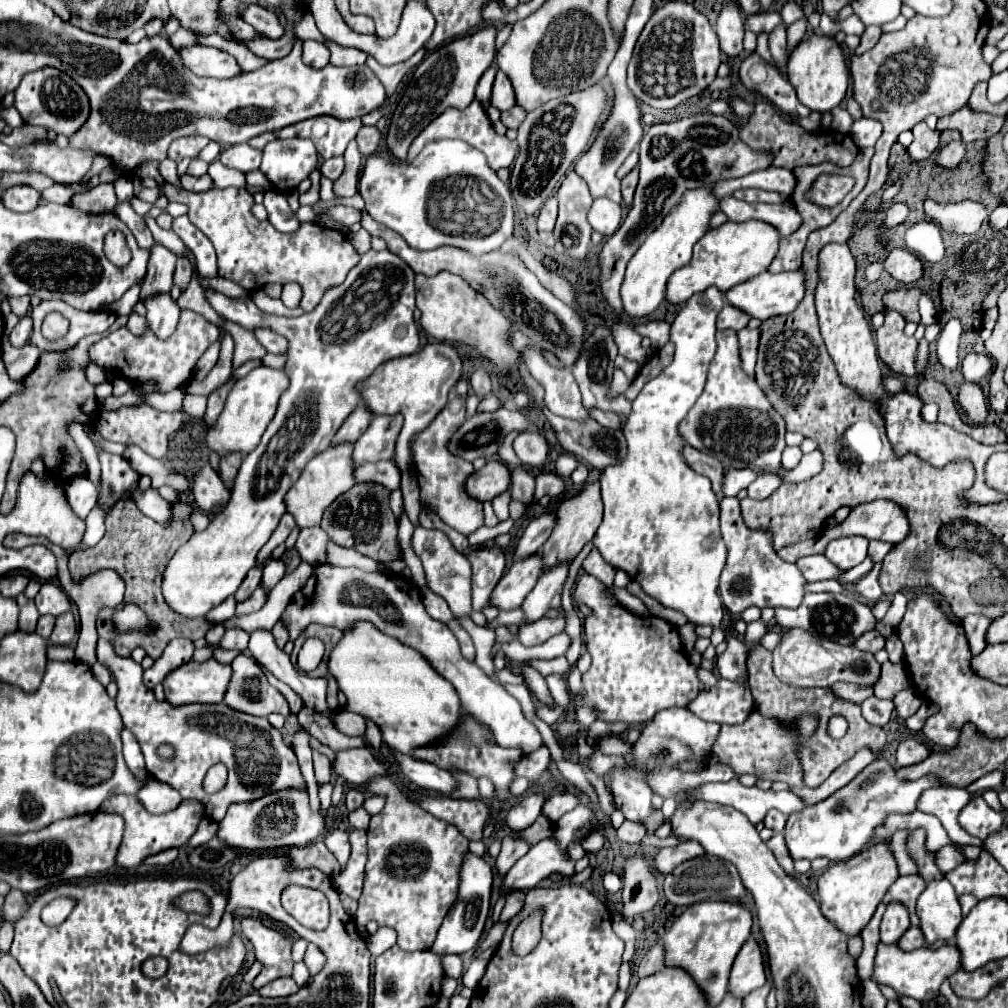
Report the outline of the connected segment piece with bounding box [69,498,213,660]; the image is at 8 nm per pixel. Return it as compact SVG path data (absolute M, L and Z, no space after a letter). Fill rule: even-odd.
M121 498L121 502L115 502L107 512L107 520L105 520L107 532L105 532L103 540L93 548L71 552L71 556L69 556L71 576L75 576L79 580L81 576L87 576L99 568L115 568L127 584L125 602L139 604L149 614L149 618L159 626L155 636L145 636L139 632L129 634L129 636L125 636L125 634L115 636L113 640L115 640L117 654L129 656L133 652L133 648L141 646L153 660L157 660L163 654L163 648L169 644L169 640L179 638L179 636L199 640L213 626L205 618L181 618L181 614L173 614L173 610L169 610L169 604L163 600L163 594L161 594L161 578L163 578L165 566L169 564L175 550L195 534L193 524L189 520L191 512L193 512L191 504L187 504L183 500L173 502L171 504L171 522L157 524L155 520L141 514L131 498ZM117 528L121 528L121 530L117 530Z

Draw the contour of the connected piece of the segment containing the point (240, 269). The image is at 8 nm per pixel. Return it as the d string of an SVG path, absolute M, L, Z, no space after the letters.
M163 182L163 184L159 184L159 188L167 196L169 202L183 202L189 206L189 214L187 214L189 220L211 240L211 244L217 250L219 274L223 278L237 282L245 290L255 292L255 290L261 290L269 282L279 282L279 284L297 282L303 288L301 308L305 312L311 312L319 304L323 292L329 286L341 284L345 280L347 272L359 262L357 250L351 246L347 236L335 228L327 228L321 224L301 224L301 228L297 232L283 234L283 232L277 232L269 222L259 222L251 212L255 200L245 188L213 188L209 192L189 192L171 182Z

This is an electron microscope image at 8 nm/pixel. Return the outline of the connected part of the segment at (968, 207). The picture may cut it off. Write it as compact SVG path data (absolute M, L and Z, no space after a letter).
M929 200L925 214L937 222L945 232L955 234L973 234L981 228L981 222L987 218L987 210L981 202L963 200L957 204L937 204Z

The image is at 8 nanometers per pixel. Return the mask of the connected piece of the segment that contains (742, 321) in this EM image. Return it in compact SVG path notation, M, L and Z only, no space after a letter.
M723 306L723 310L719 312L719 318L717 318L717 328L723 330L723 328L731 328L731 330L741 330L749 324L749 314L741 314L737 308L731 308L731 306Z

